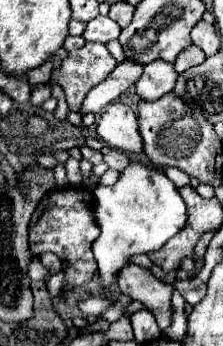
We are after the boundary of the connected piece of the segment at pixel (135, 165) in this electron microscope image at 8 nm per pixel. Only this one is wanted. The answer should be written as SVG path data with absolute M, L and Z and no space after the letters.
M130 160L114 186L98 186L94 198L102 234L94 240L92 252L104 284L112 282L114 274L128 264L132 254L148 254L164 246L166 240L186 226L188 220L186 204L176 192L174 182L162 170L150 168L138 160Z

